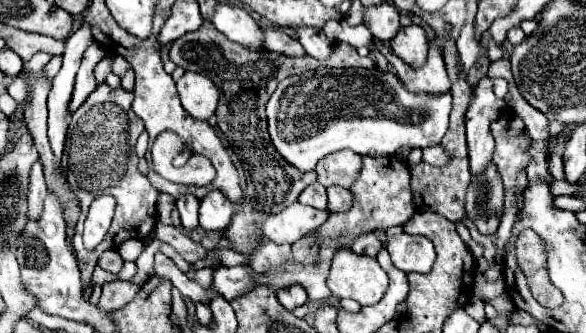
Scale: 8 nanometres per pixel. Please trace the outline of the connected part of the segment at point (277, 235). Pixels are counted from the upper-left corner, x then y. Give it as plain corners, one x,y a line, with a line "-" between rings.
294,202
280,214
274,214
262,222
258,240
260,242
270,240
274,244
294,244
314,228
322,226
328,216
330,216
328,212

